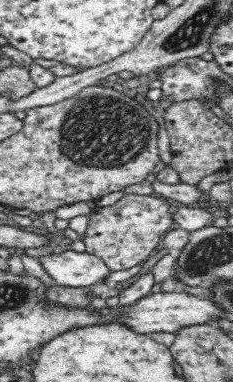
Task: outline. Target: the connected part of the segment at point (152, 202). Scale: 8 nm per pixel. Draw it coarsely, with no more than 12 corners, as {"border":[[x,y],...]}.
{"border":[[126,193],[97,208],[86,251],[114,272],[145,261],[175,227],[170,204]]}

